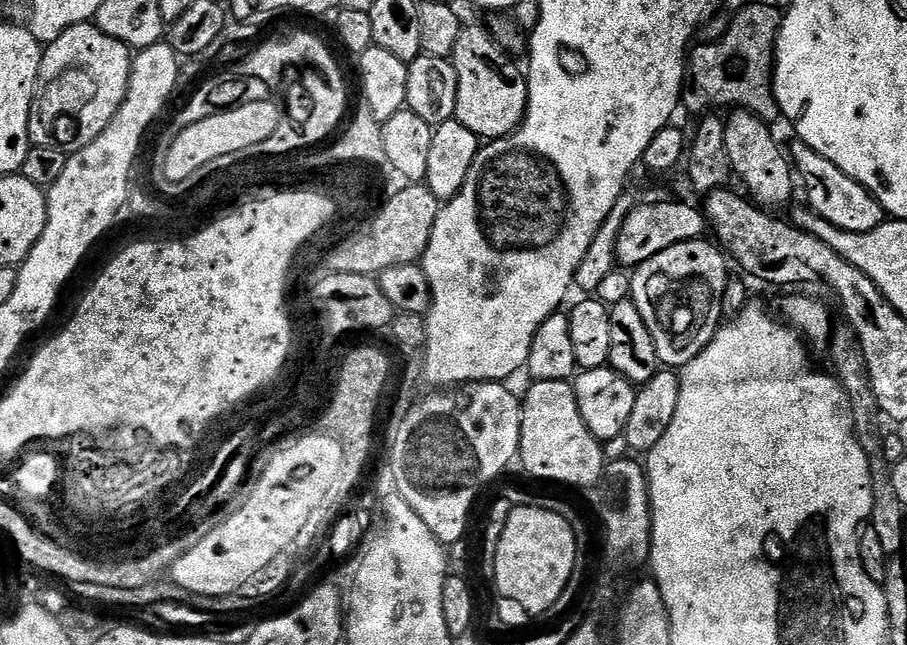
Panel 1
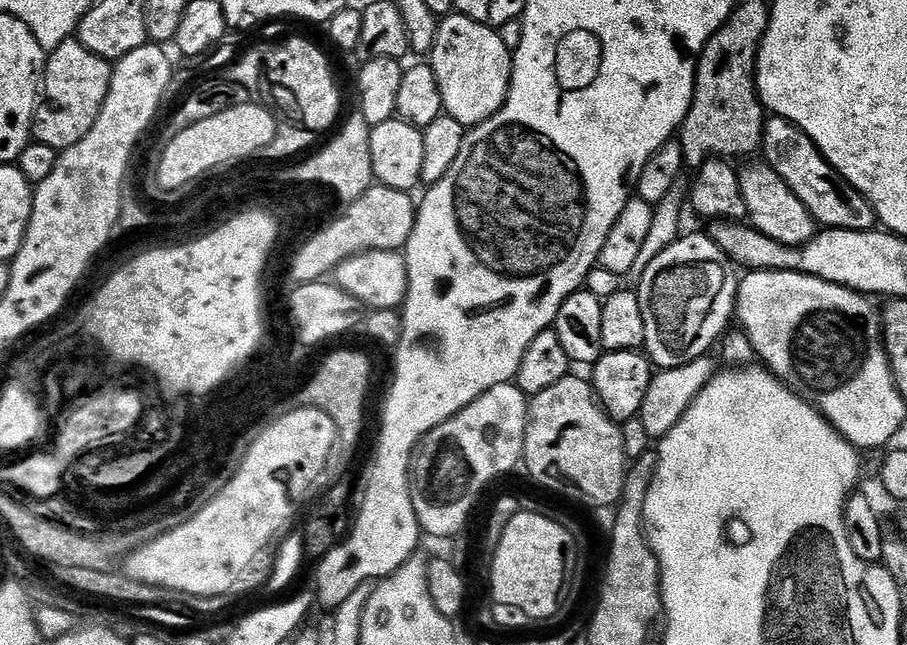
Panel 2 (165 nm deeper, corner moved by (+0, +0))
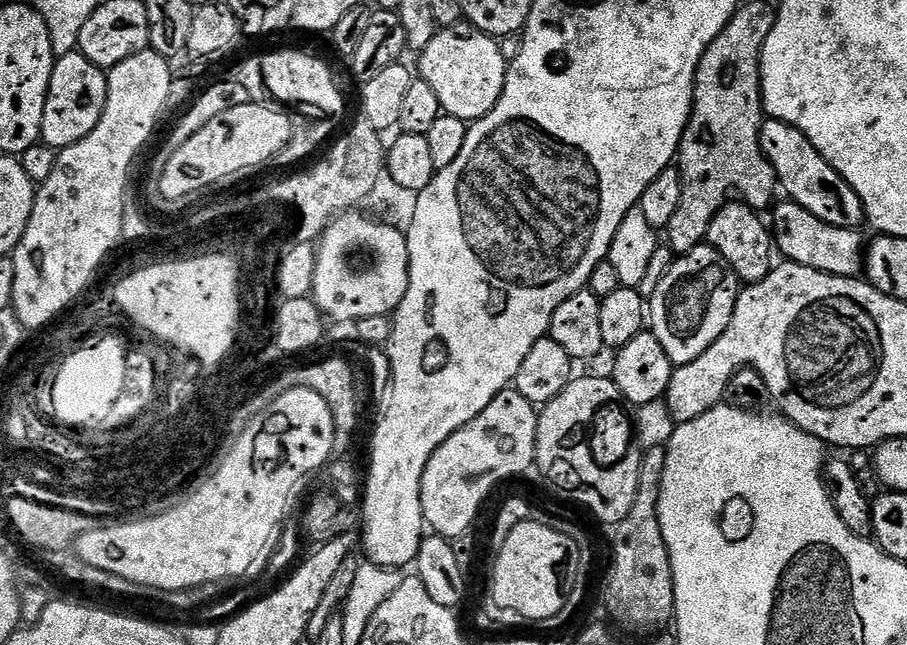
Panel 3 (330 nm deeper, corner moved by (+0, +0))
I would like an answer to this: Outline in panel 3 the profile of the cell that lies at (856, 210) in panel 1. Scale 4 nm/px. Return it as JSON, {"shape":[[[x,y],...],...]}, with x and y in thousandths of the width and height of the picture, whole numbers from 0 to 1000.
{"shape":[[[843,184],[838,197],[838,229],[853,257],[859,290],[870,298],[872,315],[893,326],[906,344],[925,353],[947,355],[954,346],[953,316],[943,291],[929,279],[912,245],[877,195],[861,186]]]}

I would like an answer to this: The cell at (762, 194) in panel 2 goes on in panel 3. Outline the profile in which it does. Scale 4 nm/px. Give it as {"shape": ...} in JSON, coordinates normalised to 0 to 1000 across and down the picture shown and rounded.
{"shape":[[[865,313],[857,315],[853,322],[856,336],[849,341],[849,353],[853,361],[853,378],[865,405],[883,409],[916,428],[937,428],[940,431],[949,426],[955,395],[955,372],[942,353],[925,353],[906,344],[893,326],[884,319]]]}

